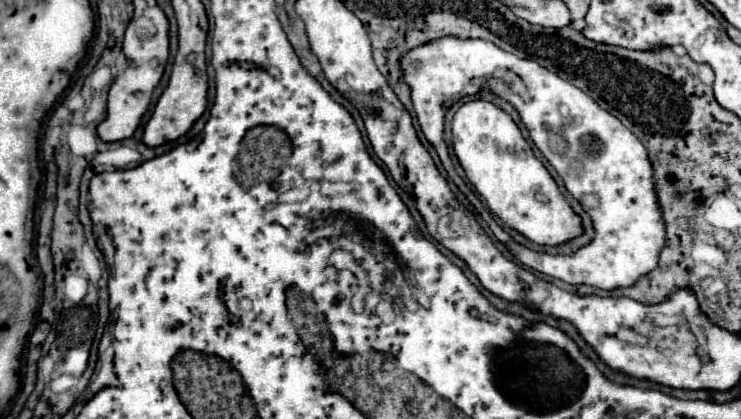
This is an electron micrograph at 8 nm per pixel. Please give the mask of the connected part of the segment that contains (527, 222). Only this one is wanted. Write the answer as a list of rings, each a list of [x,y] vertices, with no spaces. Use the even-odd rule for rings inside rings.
[[[469,101],[455,113],[452,133],[453,151],[465,175],[505,225],[537,245],[561,245],[583,235],[581,217],[561,195],[555,179],[533,155],[523,135],[517,133],[509,113],[491,101]]]

